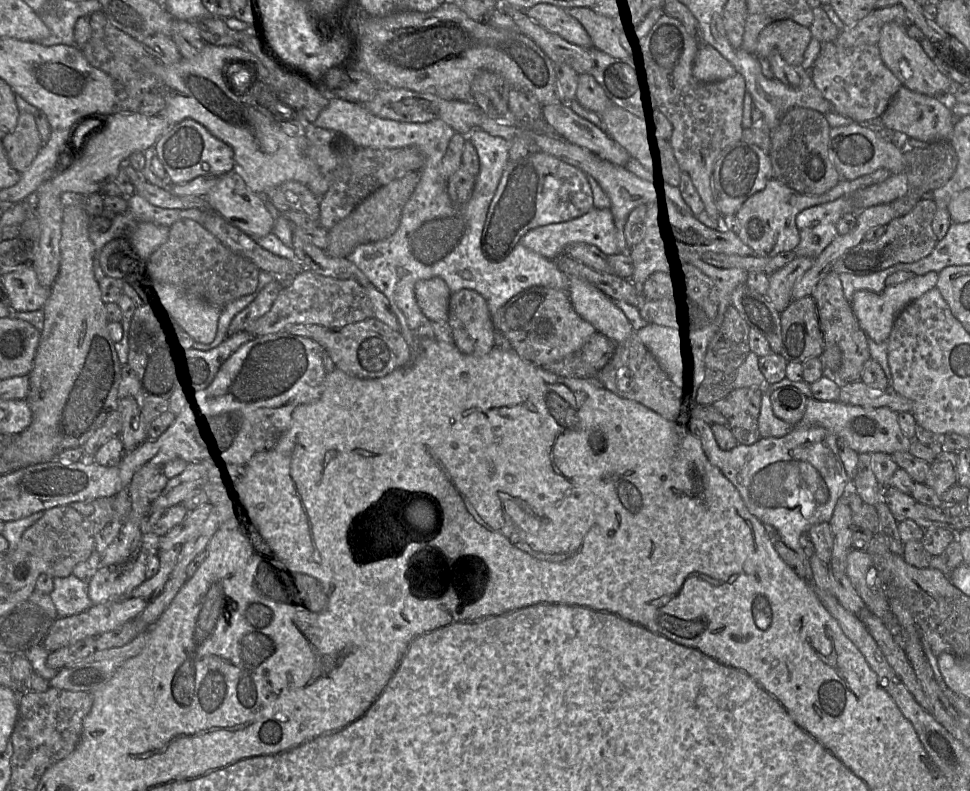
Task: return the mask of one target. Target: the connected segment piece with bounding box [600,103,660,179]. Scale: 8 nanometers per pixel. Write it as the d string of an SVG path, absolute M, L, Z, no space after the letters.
M611 103L600 114L600 127L628 153L629 172L641 179L660 178L658 142L637 117Z

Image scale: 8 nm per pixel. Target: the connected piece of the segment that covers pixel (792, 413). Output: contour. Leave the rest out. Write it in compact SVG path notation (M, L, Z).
M795 385L782 386L770 393L774 415L793 426L803 418L808 398Z

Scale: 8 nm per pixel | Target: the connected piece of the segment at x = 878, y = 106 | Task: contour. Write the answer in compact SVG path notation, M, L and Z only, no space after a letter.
M835 42L822 44L810 74L815 86L831 103L834 112L859 124L878 122L902 86L883 63L877 45L846 49L837 46Z

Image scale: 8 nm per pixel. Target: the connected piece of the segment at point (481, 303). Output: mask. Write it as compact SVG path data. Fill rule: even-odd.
M461 289L451 293L448 322L452 329L454 344L466 355L483 356L494 348L495 328L486 300L478 292Z

